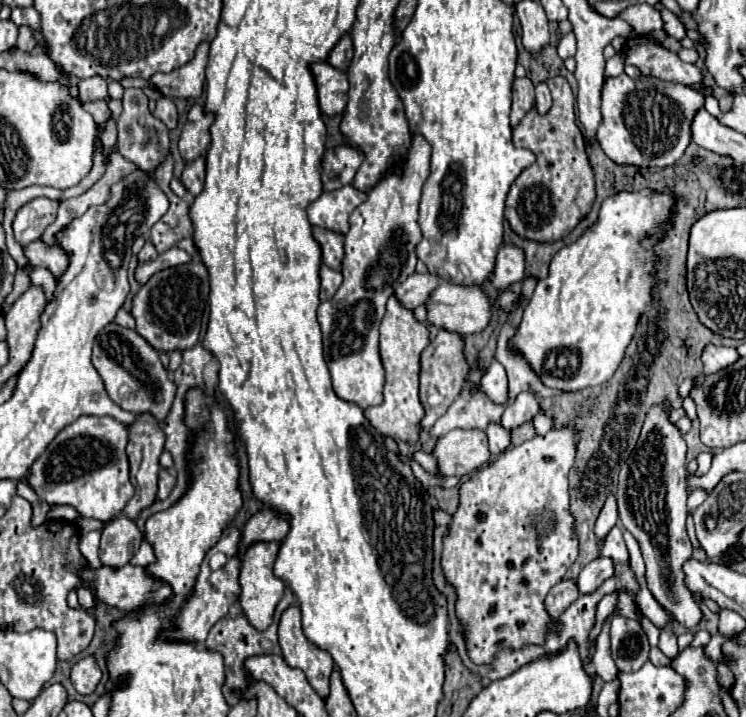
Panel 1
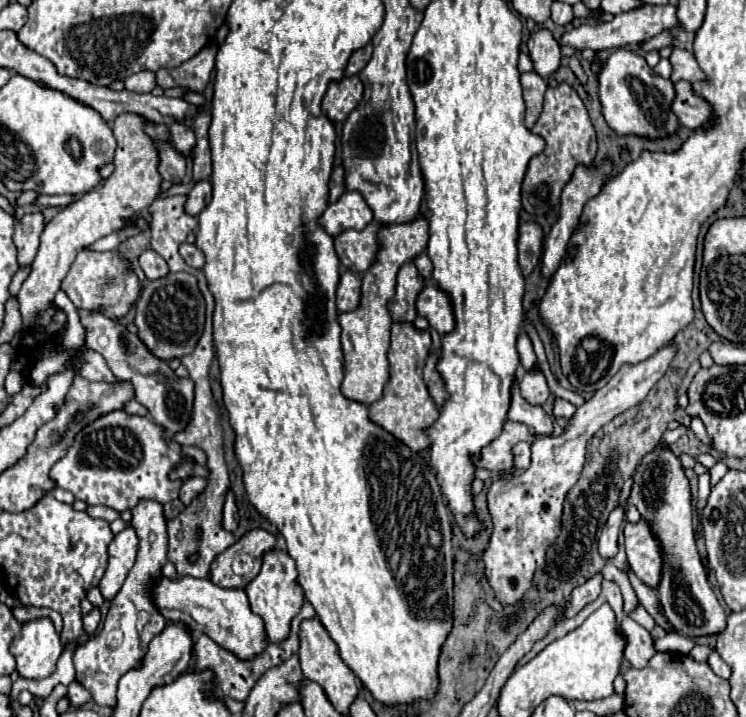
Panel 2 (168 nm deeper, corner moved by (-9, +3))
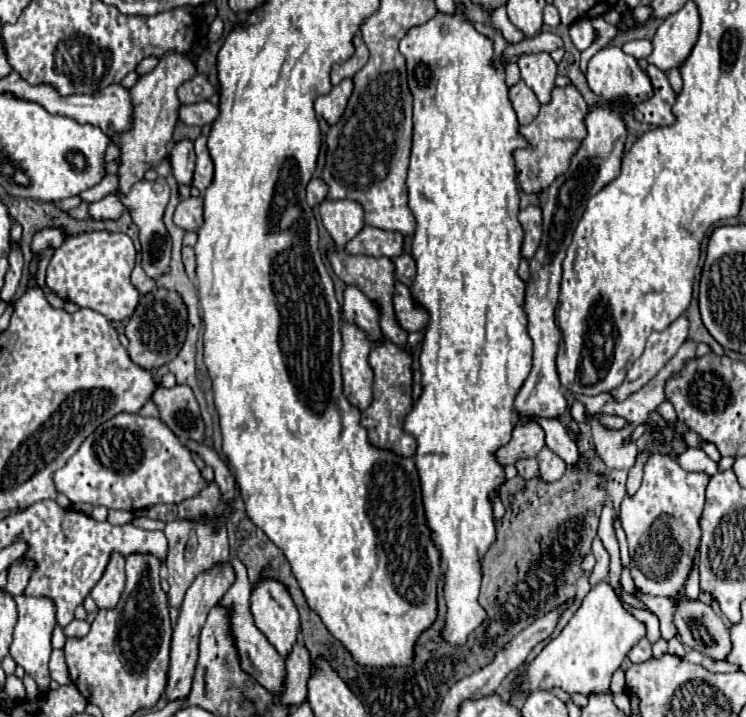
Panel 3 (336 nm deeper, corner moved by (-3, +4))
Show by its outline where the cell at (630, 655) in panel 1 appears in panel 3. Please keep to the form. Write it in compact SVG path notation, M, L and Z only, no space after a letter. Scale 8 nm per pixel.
M641 638L639 644L635 644L629 652L631 662L647 662L651 658L651 642L647 638Z

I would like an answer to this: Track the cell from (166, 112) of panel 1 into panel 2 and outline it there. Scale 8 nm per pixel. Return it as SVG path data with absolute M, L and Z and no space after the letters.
M175 121L175 123L171 123L169 131L171 131L171 143L173 143L173 147L177 151L181 151L183 155L191 153L193 145L195 145L195 133L193 133L193 129L187 127L183 121Z

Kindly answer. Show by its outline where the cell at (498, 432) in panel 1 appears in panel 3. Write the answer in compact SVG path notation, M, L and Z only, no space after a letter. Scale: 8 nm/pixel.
M529 458L529 460L519 460L517 464L517 470L519 470L519 476L525 478L525 480L533 480L539 476L539 464L535 458Z

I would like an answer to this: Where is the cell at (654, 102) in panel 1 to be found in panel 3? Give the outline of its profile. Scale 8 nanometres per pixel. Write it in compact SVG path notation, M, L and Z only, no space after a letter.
M607 46L603 50L599 50L591 60L589 60L589 68L587 68L587 82L589 88L605 102L613 102L619 100L621 96L627 96L629 106L639 104L641 100L649 98L649 92L653 92L653 86L649 84L649 76L639 68L637 60L633 56L623 54L621 48L615 46Z

